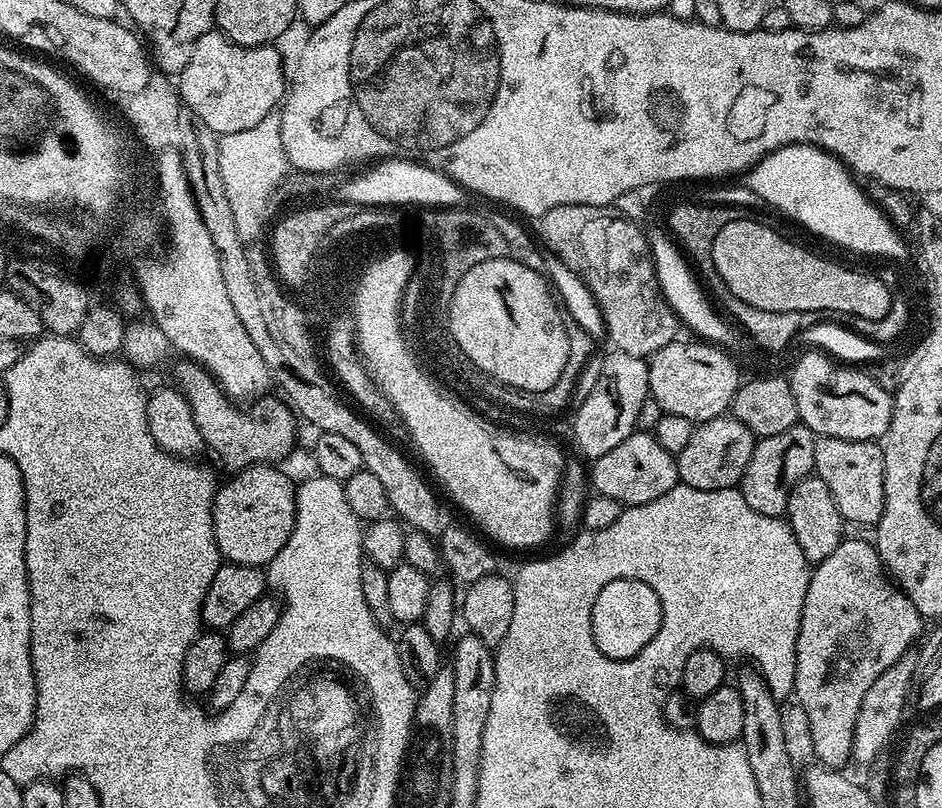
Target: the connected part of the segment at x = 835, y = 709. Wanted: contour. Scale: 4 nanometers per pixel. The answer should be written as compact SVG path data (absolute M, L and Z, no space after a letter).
M845 538L830 558L811 569L796 643L794 700L806 712L813 738L813 757L825 769L840 770L844 763L852 760L854 726L858 722L858 710L862 706L862 698L866 698L866 690L870 690L871 684L878 682L880 675L894 666L898 658L909 655L911 648L908 647L921 639L924 627L926 621L914 602L910 602L910 598L890 579L876 552L875 543Z

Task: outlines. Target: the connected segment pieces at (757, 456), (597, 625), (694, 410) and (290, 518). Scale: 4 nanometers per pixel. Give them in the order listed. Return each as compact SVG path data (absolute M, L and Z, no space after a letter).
M797 422L790 426L790 430L782 430L782 434L770 434L757 439L750 454L750 462L738 485L742 498L746 498L746 506L750 506L750 510L778 517L783 517L787 513L794 486L813 475L816 438L815 432Z
M615 580L606 586L594 598L592 611L592 637L606 654L606 658L629 660L634 658L652 641L654 634L662 626L662 602L658 594L646 582L641 580Z
M673 342L662 346L648 360L648 390L651 399L658 402L661 413L679 414L682 418L690 418L693 422L714 420L725 415L732 407L734 394L742 383L741 369L724 348L713 343L695 342L696 344L680 344Z
M249 464L247 468L241 468L235 473L233 480L228 480L219 485L216 489L216 497L212 503L212 529L214 530L214 538L216 545L220 551L221 557L230 564L255 564L257 566L266 566L278 554L278 550L282 550L282 546L286 546L286 538L290 538L291 531L294 530L295 522L295 500L297 485L292 482L291 478L284 472L279 472L279 467L272 464Z

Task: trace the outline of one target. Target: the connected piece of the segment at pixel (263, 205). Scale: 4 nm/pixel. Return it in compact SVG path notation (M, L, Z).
M273 114L262 118L258 126L250 126L250 130L238 130L234 134L219 137L218 170L222 173L222 183L226 186L226 198L230 202L230 210L234 213L234 227L238 230L238 238L246 246L264 232L264 223L268 220L268 203L280 184L280 179L290 172L288 155L283 146L282 122L279 115Z

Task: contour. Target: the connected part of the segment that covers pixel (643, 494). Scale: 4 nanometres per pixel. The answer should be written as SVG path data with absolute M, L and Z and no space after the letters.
M632 432L626 442L618 442L610 454L602 454L590 464L590 488L597 496L614 498L622 506L654 502L654 498L662 498L666 490L670 490L679 481L676 469L676 457L658 443L651 432Z

